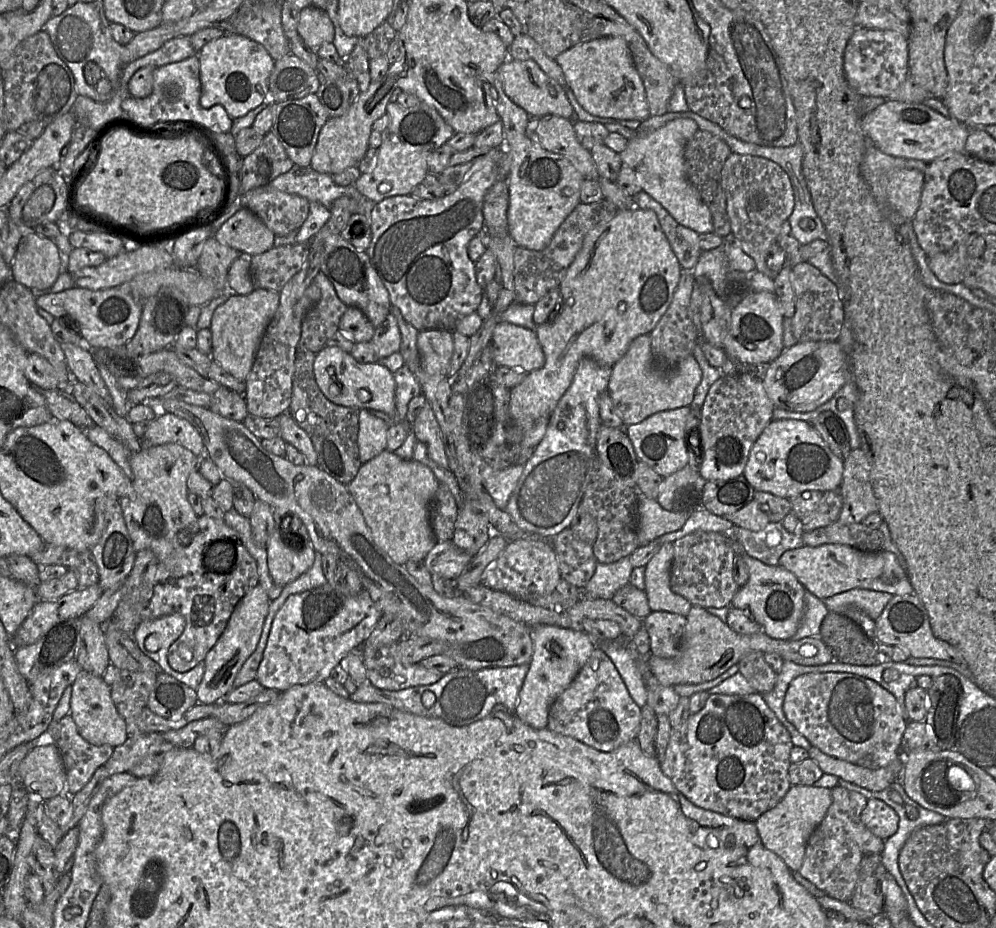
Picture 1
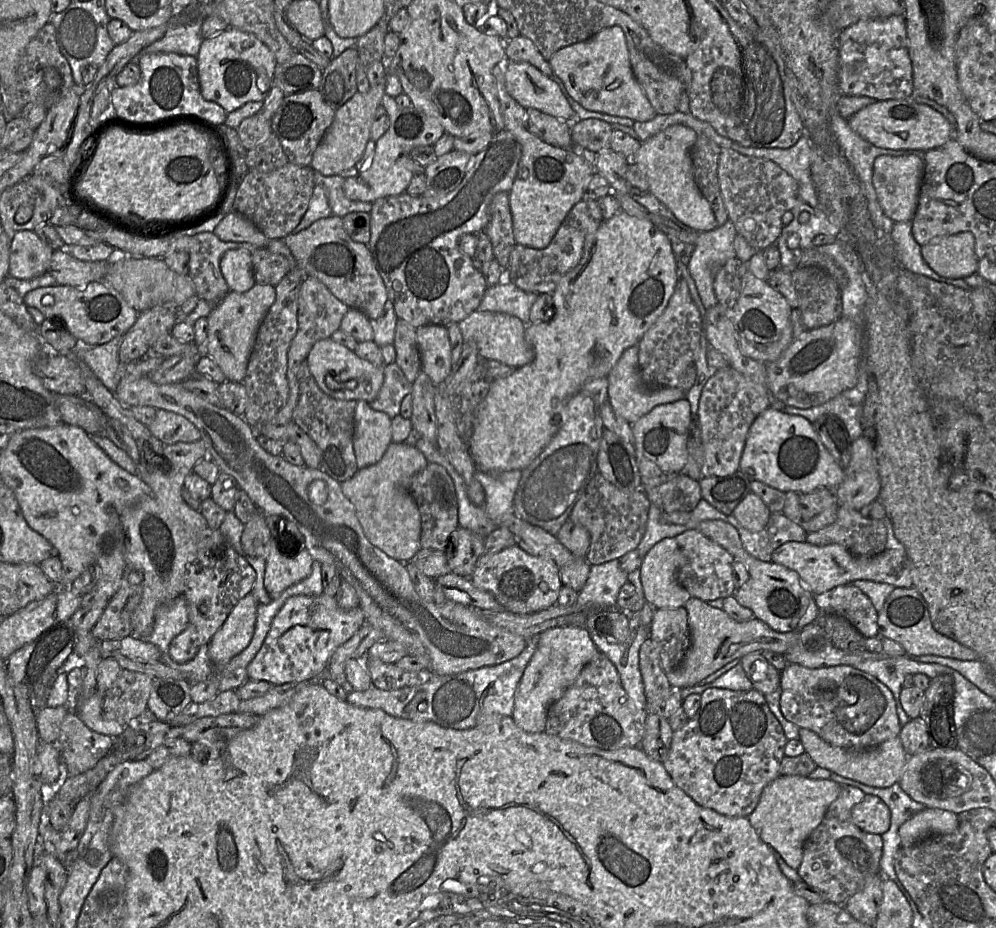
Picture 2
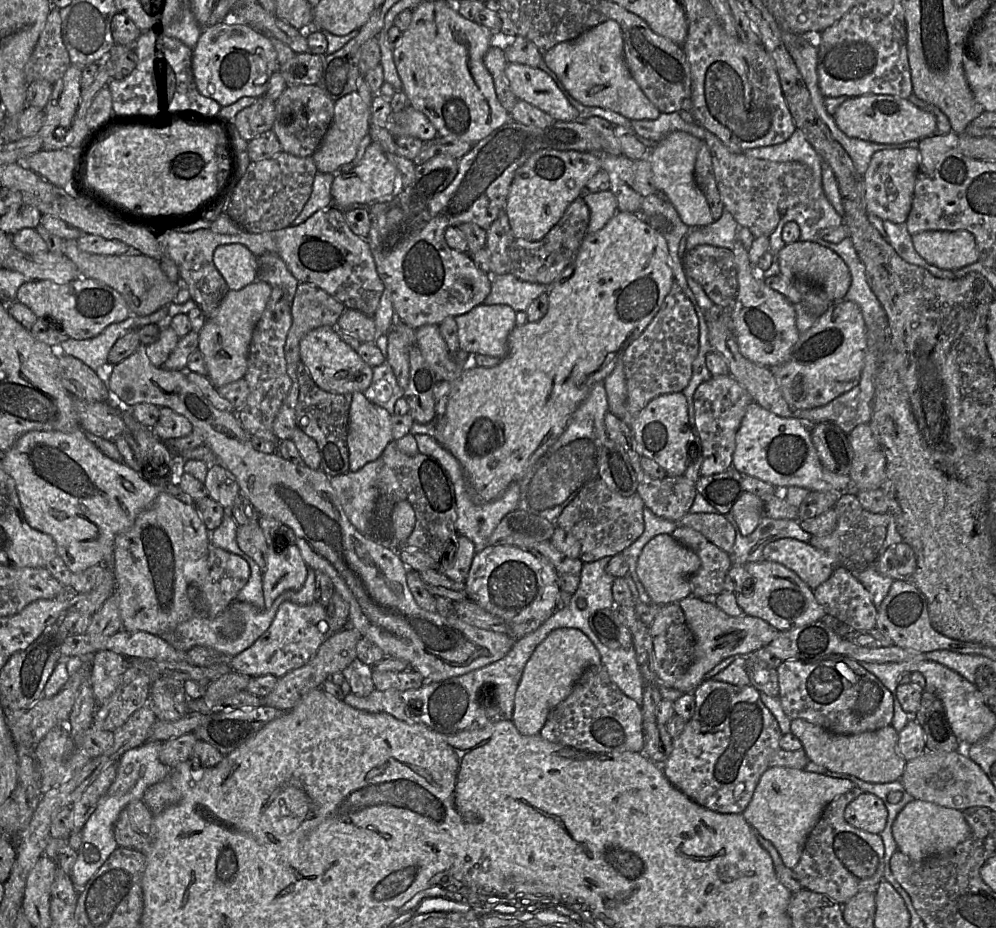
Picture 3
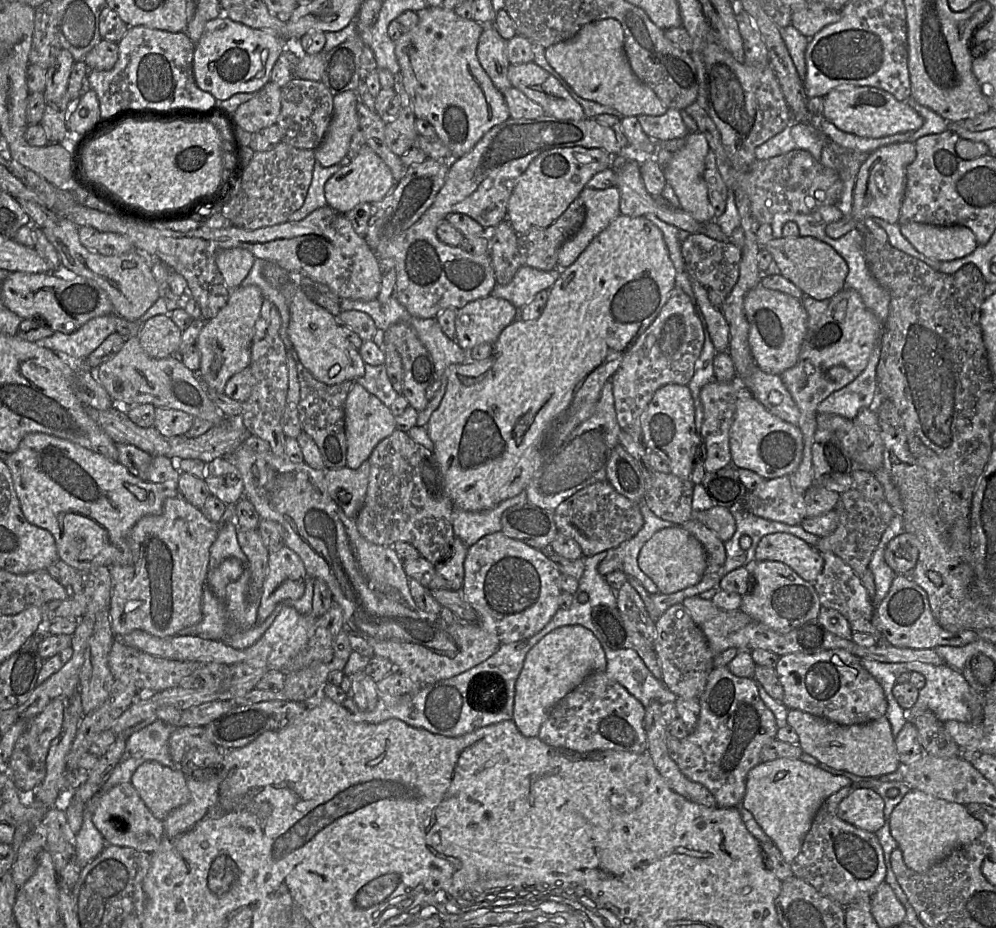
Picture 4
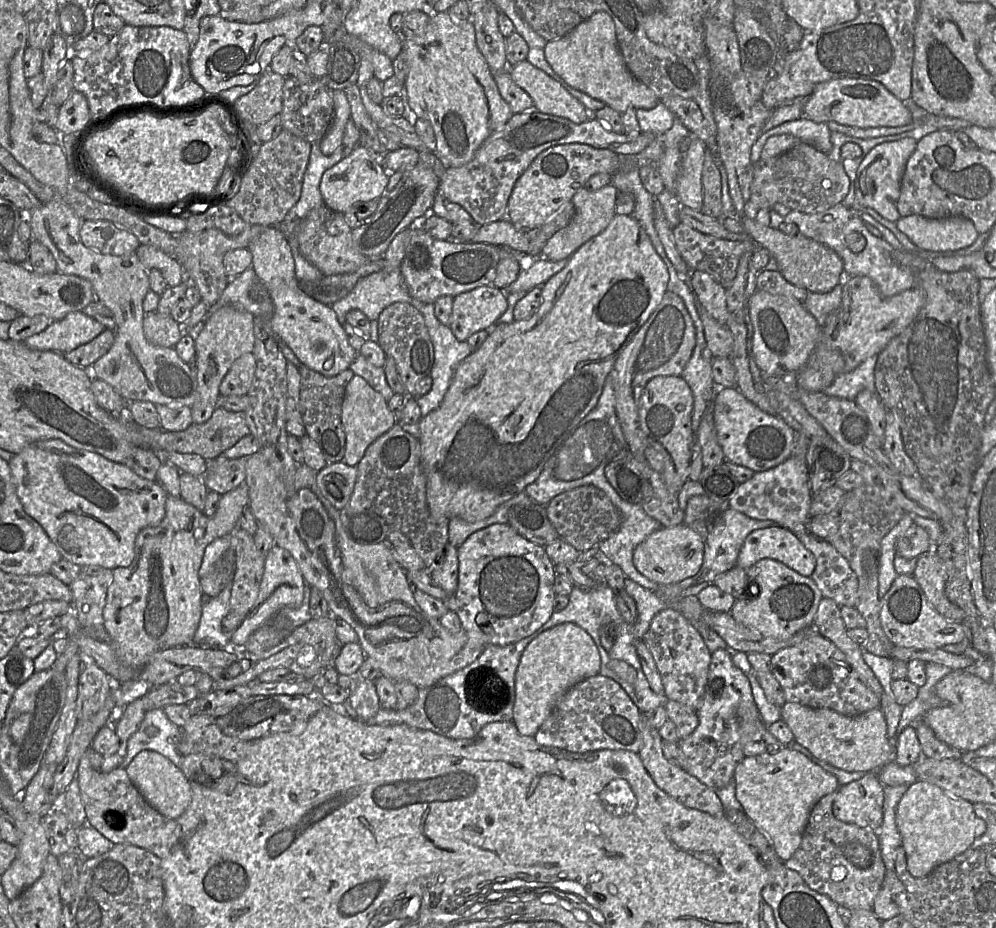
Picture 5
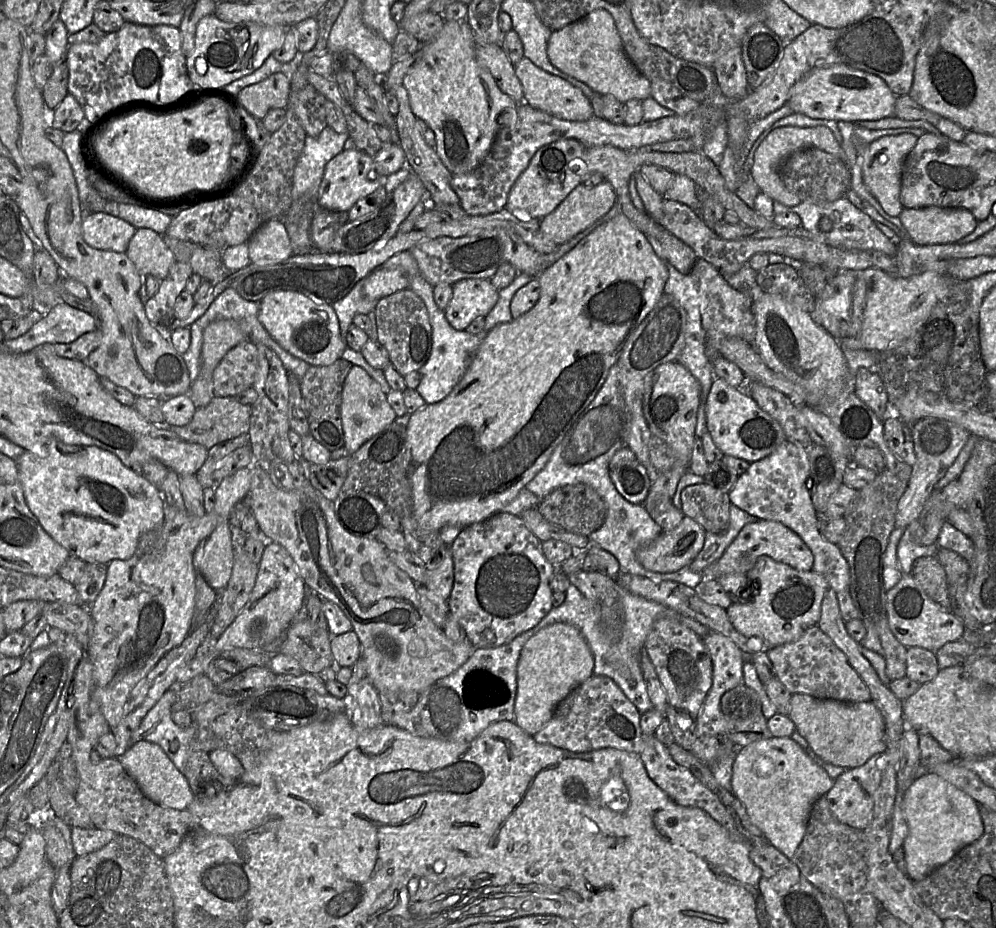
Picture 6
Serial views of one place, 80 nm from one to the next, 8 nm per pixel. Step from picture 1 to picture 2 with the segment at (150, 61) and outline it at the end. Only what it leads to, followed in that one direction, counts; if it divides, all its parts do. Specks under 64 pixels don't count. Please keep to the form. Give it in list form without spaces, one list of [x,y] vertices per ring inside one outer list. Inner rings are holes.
[[[194,17],[185,23],[173,23],[161,39],[142,49],[130,62],[138,63],[140,56],[151,53],[176,53],[196,57],[202,40],[201,17]]]

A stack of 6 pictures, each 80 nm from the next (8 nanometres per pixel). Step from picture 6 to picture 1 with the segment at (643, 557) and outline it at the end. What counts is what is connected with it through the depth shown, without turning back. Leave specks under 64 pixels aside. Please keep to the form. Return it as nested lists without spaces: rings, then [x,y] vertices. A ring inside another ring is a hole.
[[[666,542],[645,565],[644,591],[651,611],[665,611],[687,616],[690,602],[670,588],[673,544]]]

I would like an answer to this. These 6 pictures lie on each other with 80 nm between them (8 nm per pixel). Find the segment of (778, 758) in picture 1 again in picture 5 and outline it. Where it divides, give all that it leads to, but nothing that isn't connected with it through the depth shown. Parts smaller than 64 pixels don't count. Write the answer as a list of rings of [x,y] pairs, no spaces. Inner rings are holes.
[[[717,649],[711,653],[705,693],[697,708],[698,725],[688,737],[679,740],[685,758],[685,770],[699,781],[717,791],[734,778],[737,764],[745,757],[743,736],[750,726],[761,719],[747,675],[732,662],[732,651]]]

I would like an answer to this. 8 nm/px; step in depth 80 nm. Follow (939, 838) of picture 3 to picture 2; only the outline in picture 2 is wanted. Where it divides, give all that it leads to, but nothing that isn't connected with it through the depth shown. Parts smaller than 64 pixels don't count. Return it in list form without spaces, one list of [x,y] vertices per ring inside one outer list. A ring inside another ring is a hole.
[[[924,808],[904,822],[898,830],[901,847],[910,847],[934,835],[946,835],[958,828],[958,815],[937,808]]]

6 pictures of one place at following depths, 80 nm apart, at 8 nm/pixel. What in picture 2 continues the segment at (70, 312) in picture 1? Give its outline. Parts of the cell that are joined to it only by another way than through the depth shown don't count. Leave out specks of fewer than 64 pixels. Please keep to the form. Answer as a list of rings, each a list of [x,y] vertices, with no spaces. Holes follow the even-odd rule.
[[[104,281],[91,282],[85,287],[39,287],[29,291],[23,300],[27,306],[39,310],[47,320],[59,320],[77,339],[75,349],[89,349],[107,343],[114,337],[123,336],[133,326],[139,314],[119,292]]]

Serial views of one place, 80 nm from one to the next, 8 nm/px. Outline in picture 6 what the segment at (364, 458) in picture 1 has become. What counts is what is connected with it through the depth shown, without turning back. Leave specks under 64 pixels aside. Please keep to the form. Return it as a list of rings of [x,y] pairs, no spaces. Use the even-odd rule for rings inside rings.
[[[353,365],[345,379],[342,391],[341,418],[344,432],[344,446],[348,457],[365,442],[380,433],[396,419],[396,413],[389,405],[387,395],[363,368]]]

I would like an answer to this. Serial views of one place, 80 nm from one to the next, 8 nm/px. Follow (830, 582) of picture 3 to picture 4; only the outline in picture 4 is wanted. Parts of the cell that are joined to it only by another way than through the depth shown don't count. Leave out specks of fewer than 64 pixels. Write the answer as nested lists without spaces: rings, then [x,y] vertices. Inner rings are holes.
[[[820,552],[823,558],[821,573],[813,582],[820,604],[841,613],[849,622],[859,619],[871,621],[875,612],[874,602],[853,569],[832,552]]]

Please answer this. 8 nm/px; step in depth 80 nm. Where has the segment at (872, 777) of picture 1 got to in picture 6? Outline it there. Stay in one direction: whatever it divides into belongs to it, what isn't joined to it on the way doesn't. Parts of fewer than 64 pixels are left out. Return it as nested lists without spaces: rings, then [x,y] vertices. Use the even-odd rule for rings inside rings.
[[[792,694],[787,714],[795,730],[823,761],[843,768],[857,768],[886,750],[885,722],[872,701],[847,703]]]

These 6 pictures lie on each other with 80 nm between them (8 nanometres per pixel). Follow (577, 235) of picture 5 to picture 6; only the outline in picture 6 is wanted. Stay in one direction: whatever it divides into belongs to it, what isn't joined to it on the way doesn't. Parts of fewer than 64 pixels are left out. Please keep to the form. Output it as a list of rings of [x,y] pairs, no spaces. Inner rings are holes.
[[[607,180],[595,187],[578,185],[553,212],[540,219],[540,231],[545,238],[555,244],[564,244],[578,233],[602,219],[614,207],[616,199],[613,187]]]

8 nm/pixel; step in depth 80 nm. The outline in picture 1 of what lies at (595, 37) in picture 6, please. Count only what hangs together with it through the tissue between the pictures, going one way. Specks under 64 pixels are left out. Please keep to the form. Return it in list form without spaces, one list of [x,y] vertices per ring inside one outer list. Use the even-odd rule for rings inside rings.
[[[604,36],[582,42],[560,53],[555,60],[561,66],[566,81],[578,103],[589,114],[602,118],[638,120],[640,122],[650,117],[644,84],[624,38],[619,36]]]

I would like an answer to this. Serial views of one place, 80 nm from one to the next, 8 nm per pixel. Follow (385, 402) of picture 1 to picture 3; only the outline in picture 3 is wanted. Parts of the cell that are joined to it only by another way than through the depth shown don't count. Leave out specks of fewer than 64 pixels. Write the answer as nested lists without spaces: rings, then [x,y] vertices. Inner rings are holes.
[[[321,326],[311,330],[301,339],[299,349],[300,361],[317,386],[324,391],[334,394],[364,393],[371,384],[372,367],[363,361],[356,350],[339,338],[335,327]]]

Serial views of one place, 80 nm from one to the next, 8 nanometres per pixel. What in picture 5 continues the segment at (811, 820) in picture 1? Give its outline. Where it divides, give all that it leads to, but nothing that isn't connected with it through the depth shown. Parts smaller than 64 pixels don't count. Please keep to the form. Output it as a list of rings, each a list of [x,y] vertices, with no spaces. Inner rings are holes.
[[[791,746],[775,754],[745,756],[734,772],[735,794],[745,814],[773,843],[775,852],[787,861],[801,844],[814,805],[840,787],[833,774]]]

